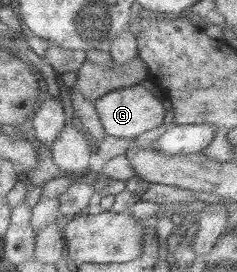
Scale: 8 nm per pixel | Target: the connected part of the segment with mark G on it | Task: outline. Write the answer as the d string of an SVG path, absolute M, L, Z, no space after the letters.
M138 84L99 96L93 102L93 107L97 112L102 131L119 142L124 139L133 140L141 133L161 126L163 114L166 112L166 108L163 108L163 101L159 101L145 87Z

